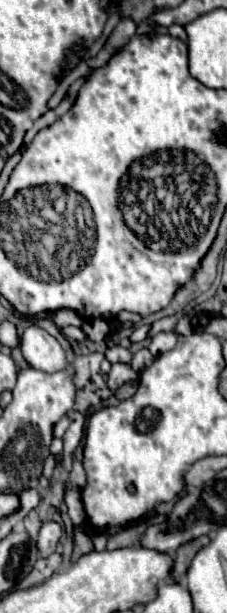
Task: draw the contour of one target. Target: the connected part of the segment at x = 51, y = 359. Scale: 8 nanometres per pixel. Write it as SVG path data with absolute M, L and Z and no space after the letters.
M30 324L20 334L20 350L24 360L42 372L58 372L66 366L68 358L60 342L38 324Z

